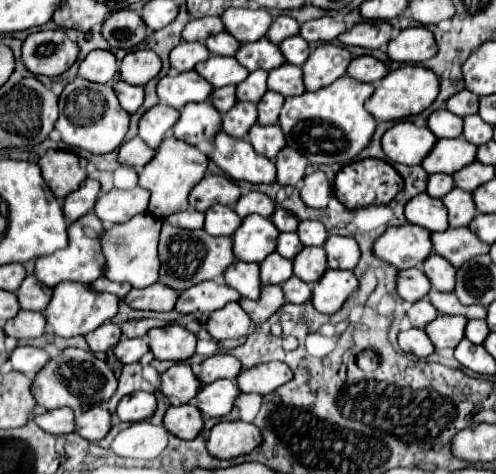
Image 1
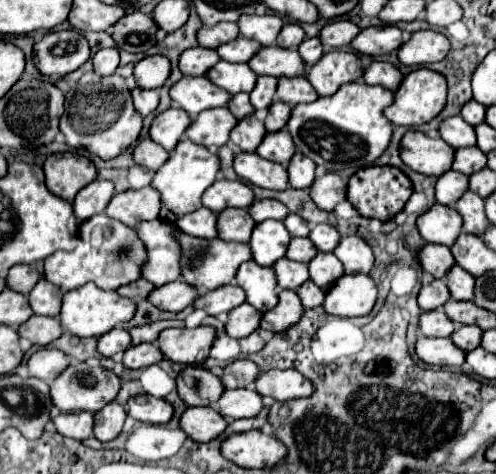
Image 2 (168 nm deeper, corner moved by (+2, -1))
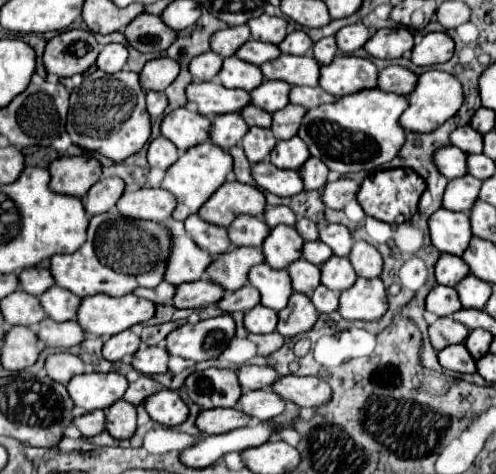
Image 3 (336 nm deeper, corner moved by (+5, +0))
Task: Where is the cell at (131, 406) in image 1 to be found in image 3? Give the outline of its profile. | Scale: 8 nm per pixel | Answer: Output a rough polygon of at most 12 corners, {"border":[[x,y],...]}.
{"border":[[163,389],[141,403],[149,417],[175,427],[187,419],[177,391]]}

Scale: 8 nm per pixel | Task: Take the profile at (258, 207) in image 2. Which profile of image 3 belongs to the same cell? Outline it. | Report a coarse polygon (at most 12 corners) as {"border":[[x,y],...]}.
{"border":[[285,205],[267,207],[263,219],[269,227],[295,225],[295,213]]}

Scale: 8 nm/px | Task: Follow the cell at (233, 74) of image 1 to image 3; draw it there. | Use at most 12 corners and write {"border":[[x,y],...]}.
{"border":[[237,57],[223,59],[223,87],[253,91],[261,69]]}

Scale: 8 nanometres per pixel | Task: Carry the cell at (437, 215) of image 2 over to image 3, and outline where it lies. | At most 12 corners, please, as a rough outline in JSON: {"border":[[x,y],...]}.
{"border":[[439,209],[429,217],[431,243],[461,255],[471,239],[469,215]]}

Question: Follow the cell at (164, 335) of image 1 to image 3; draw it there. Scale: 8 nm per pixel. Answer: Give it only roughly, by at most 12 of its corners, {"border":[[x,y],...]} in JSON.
{"border":[[229,315],[181,325],[167,335],[169,355],[215,359],[235,335]]}

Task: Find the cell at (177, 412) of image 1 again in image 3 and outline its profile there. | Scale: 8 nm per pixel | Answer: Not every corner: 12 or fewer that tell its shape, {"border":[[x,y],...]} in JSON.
{"border":[[201,409],[195,421],[205,435],[245,427],[251,417],[239,409]]}

